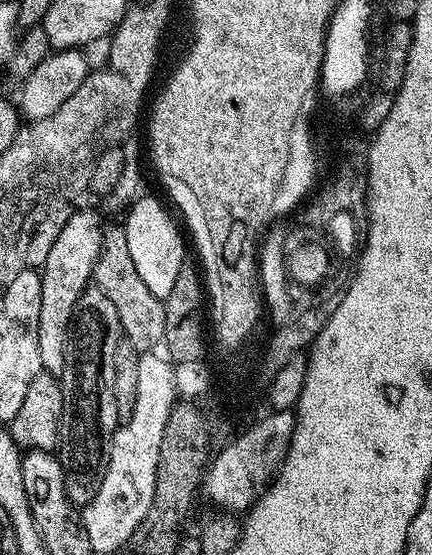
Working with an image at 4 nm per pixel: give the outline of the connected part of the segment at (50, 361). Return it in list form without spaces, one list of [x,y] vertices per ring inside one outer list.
[[[71,211],[65,221],[65,229],[61,229],[57,242],[53,244],[53,250],[49,252],[49,258],[41,268],[41,317],[37,320],[37,353],[41,353],[41,365],[47,373],[62,372],[67,360],[69,348],[69,328],[71,325],[71,314],[77,305],[77,297],[92,282],[97,265],[97,257],[101,253],[103,244],[103,232],[105,222],[95,211]]]

